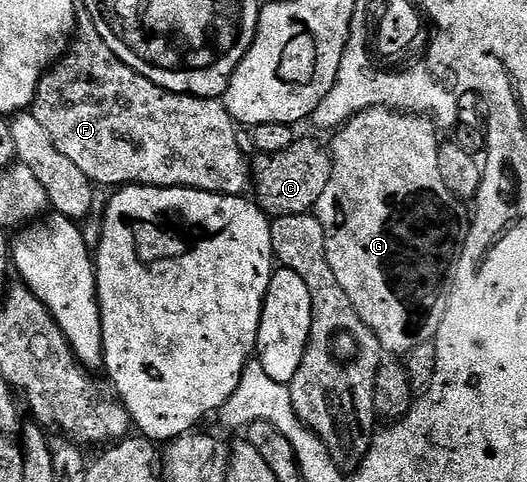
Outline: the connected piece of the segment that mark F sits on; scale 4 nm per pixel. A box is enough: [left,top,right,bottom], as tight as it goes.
[31,47,251,195]

